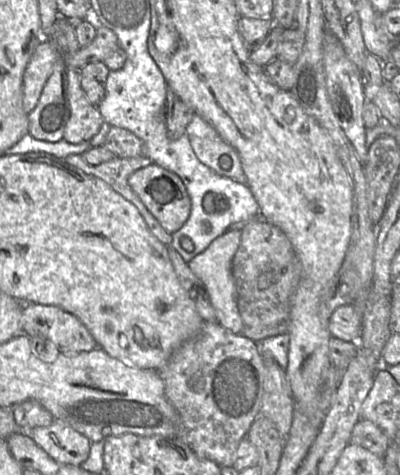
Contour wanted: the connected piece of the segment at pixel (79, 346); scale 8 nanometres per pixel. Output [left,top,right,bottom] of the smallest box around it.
[21,303,98,353]

